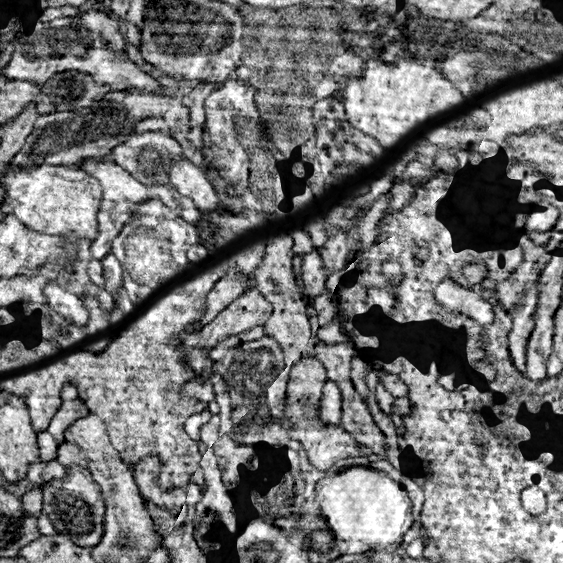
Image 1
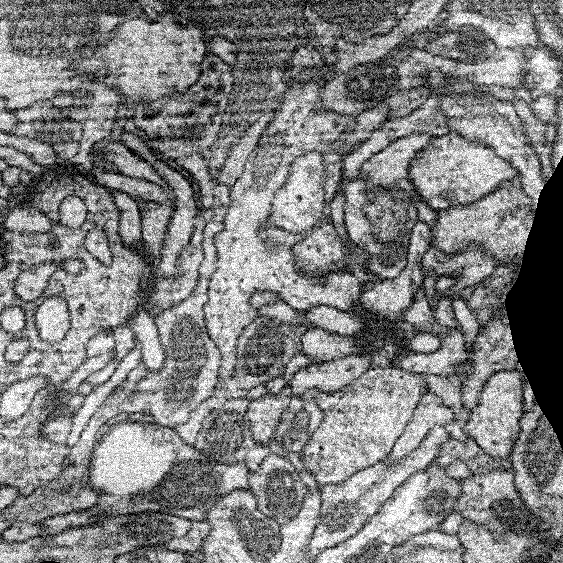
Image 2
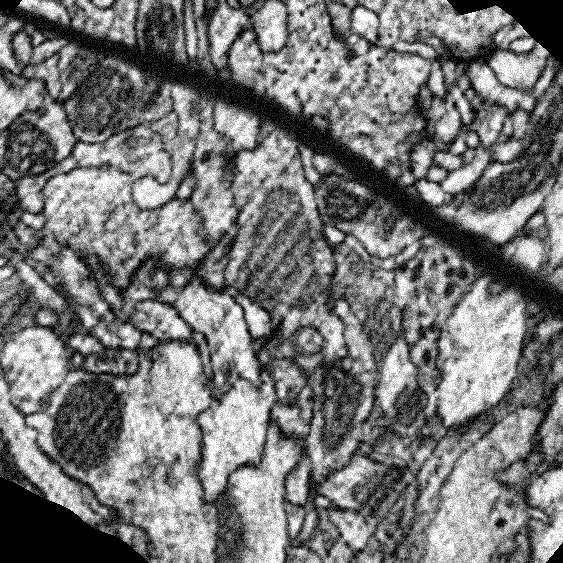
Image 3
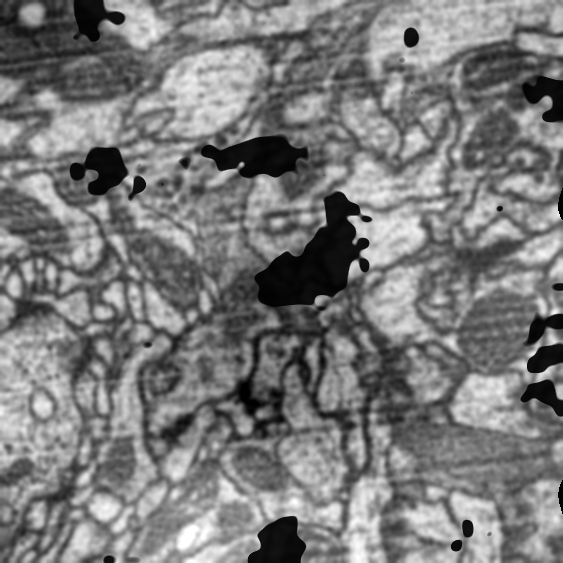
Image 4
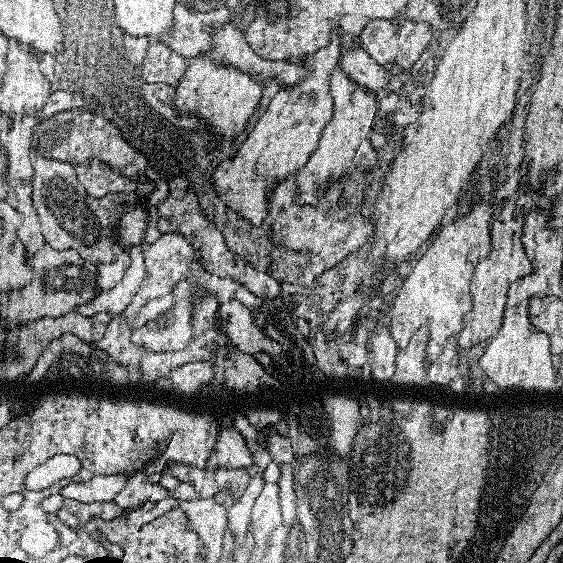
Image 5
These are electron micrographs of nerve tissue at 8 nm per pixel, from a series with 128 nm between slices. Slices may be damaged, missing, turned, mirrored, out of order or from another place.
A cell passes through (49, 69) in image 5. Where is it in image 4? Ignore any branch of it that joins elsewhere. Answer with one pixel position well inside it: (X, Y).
(431, 493)

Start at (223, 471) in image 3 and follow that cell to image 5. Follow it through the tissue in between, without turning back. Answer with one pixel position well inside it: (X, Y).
(280, 141)

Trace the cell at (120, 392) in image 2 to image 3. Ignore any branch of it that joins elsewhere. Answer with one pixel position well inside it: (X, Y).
(159, 29)

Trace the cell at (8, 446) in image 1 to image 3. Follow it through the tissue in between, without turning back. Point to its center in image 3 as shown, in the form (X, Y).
(34, 360)

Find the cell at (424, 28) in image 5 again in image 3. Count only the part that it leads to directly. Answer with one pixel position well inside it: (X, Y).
(296, 514)

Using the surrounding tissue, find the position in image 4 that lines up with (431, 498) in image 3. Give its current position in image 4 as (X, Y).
(314, 30)

